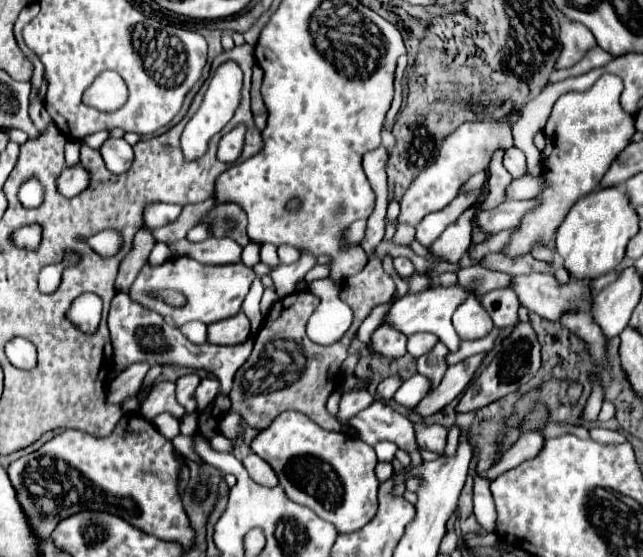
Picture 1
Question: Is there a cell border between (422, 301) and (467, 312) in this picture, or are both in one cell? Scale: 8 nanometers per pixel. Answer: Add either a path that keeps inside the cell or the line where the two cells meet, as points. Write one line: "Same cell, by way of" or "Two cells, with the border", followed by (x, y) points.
Two cells, with the border (455, 312), (455, 310), (457, 310), (457, 308), (459, 307), (459, 304), (461, 304), (462, 299), (468, 298), (471, 295)

